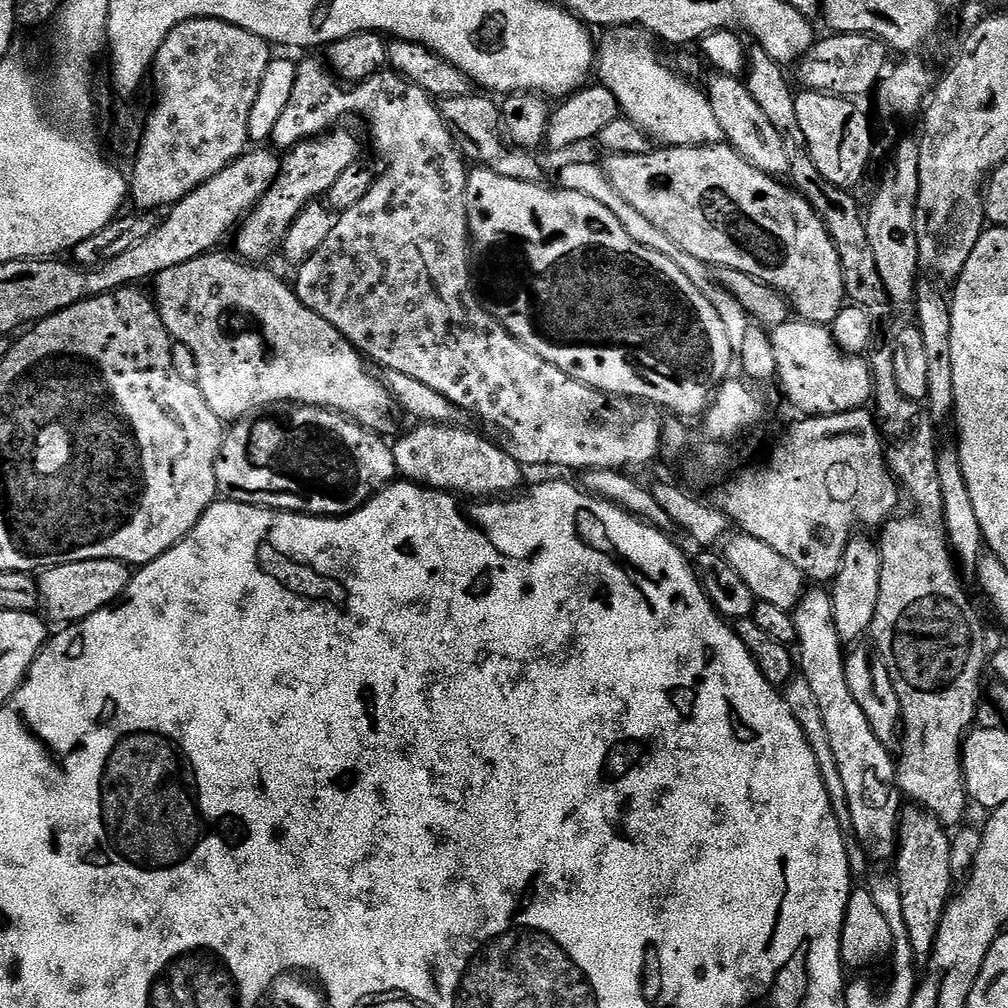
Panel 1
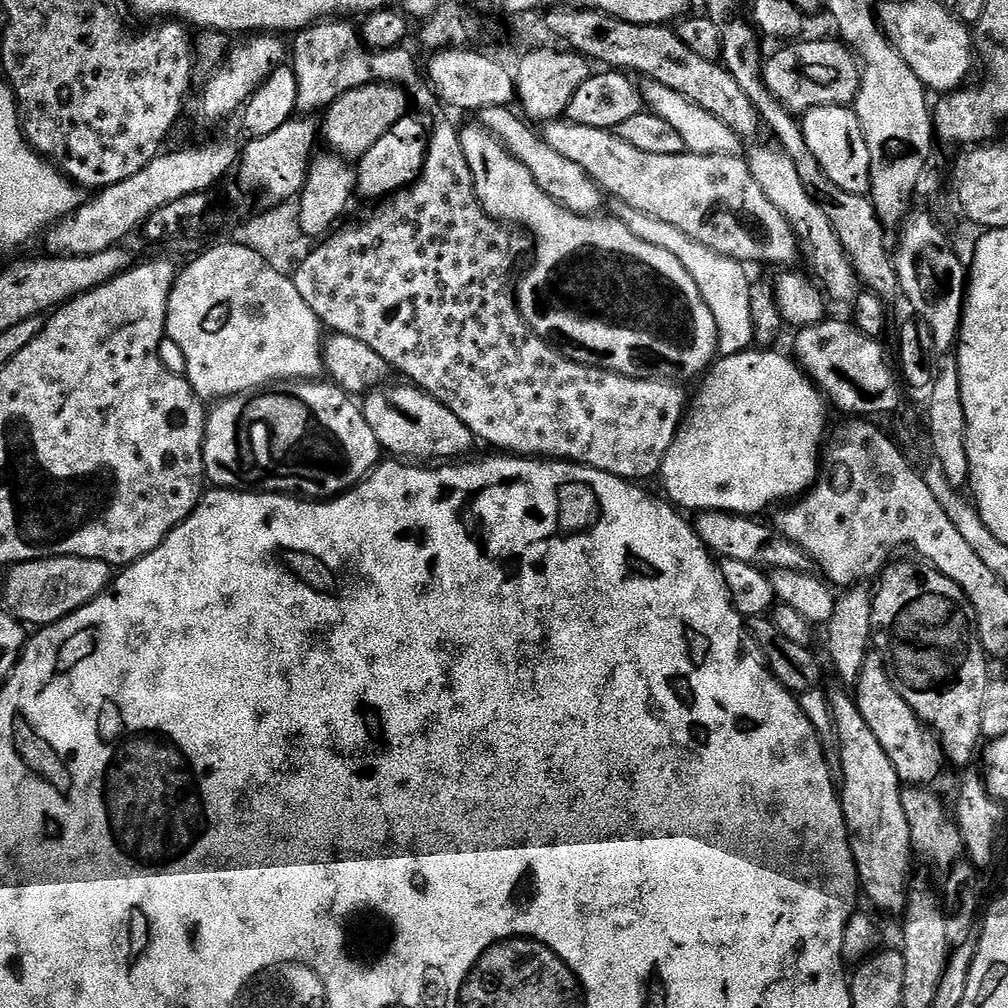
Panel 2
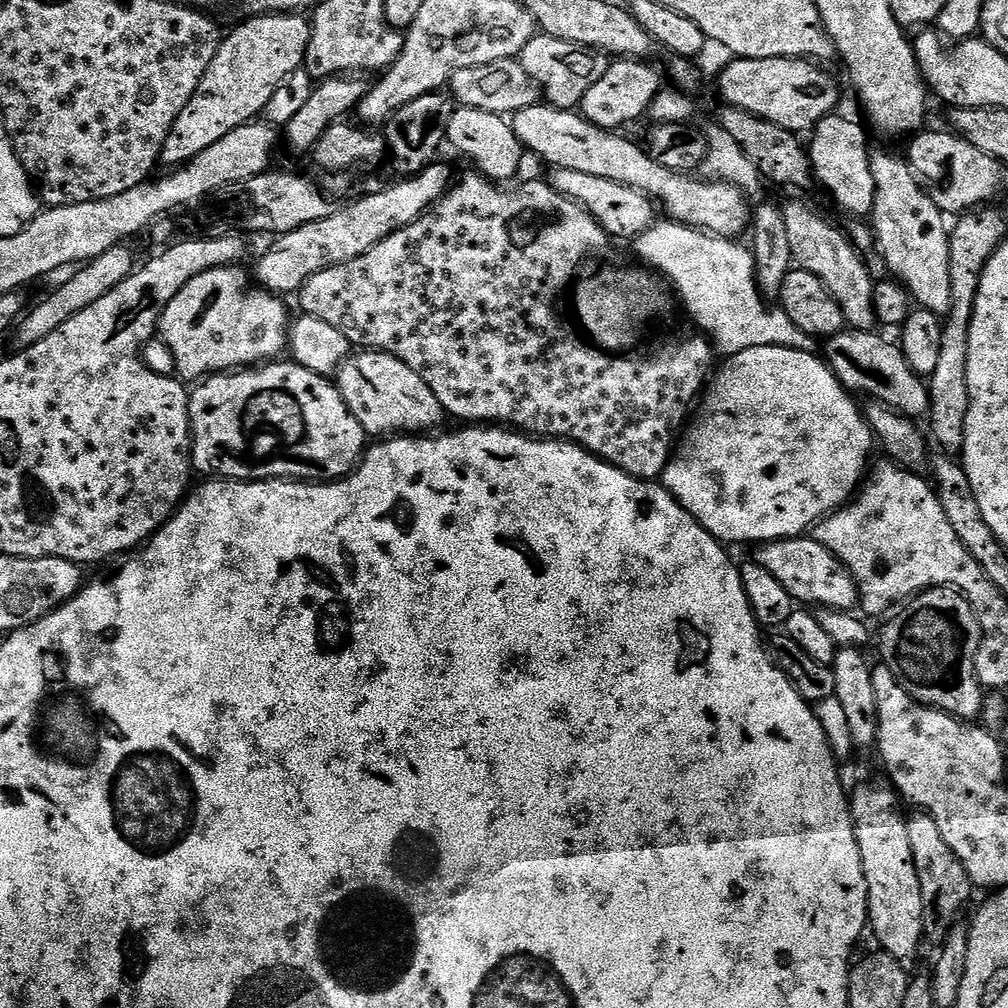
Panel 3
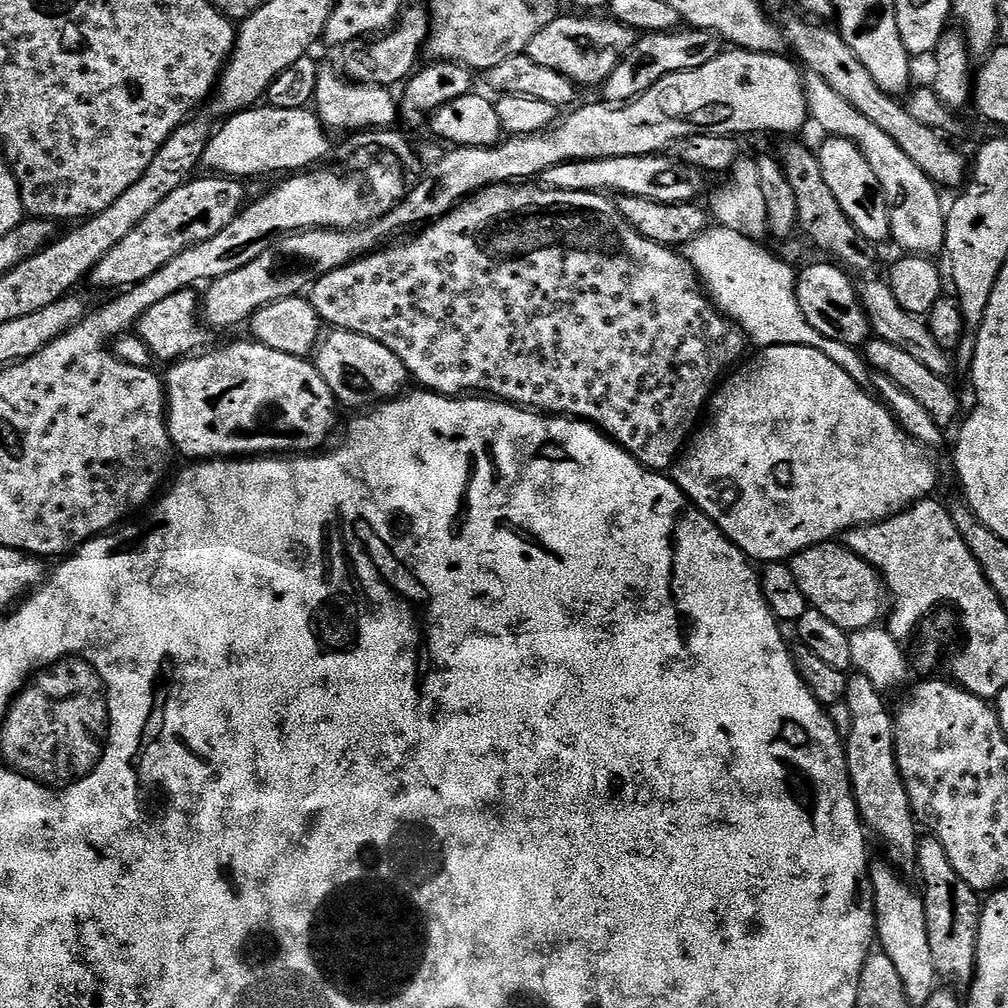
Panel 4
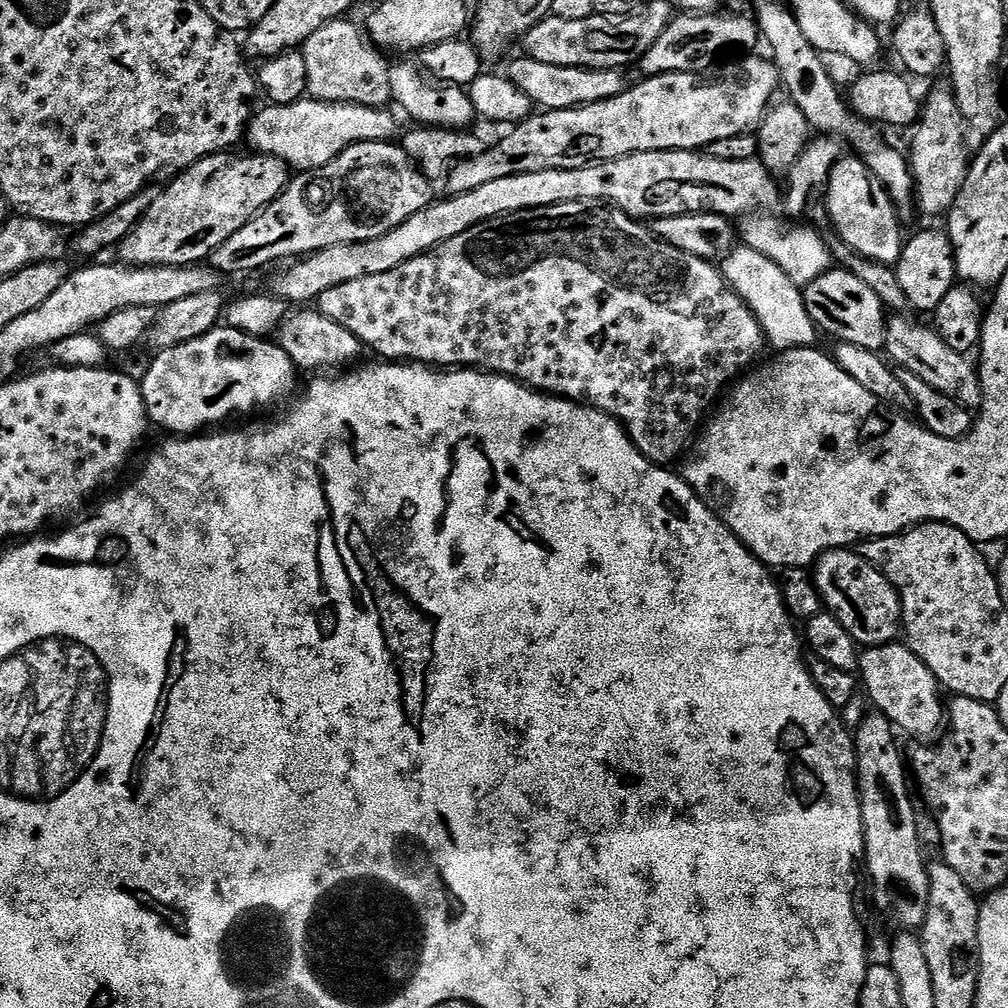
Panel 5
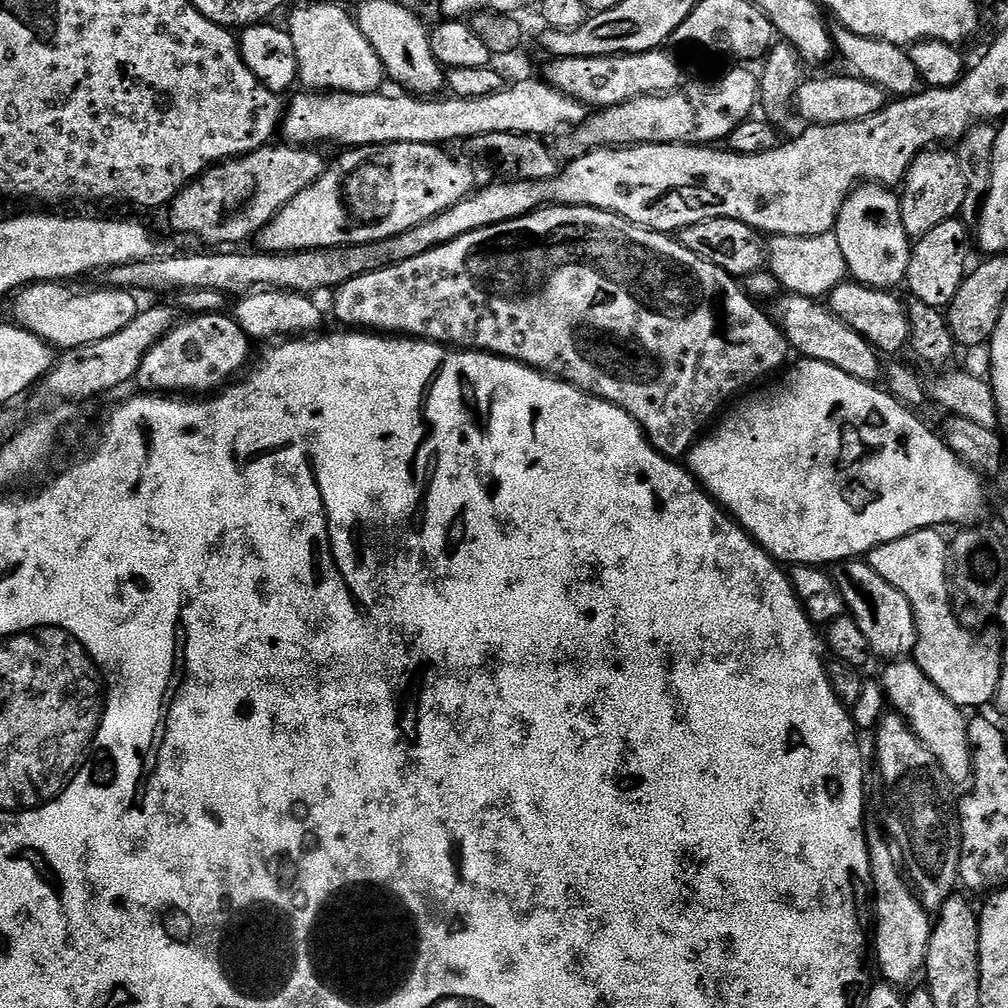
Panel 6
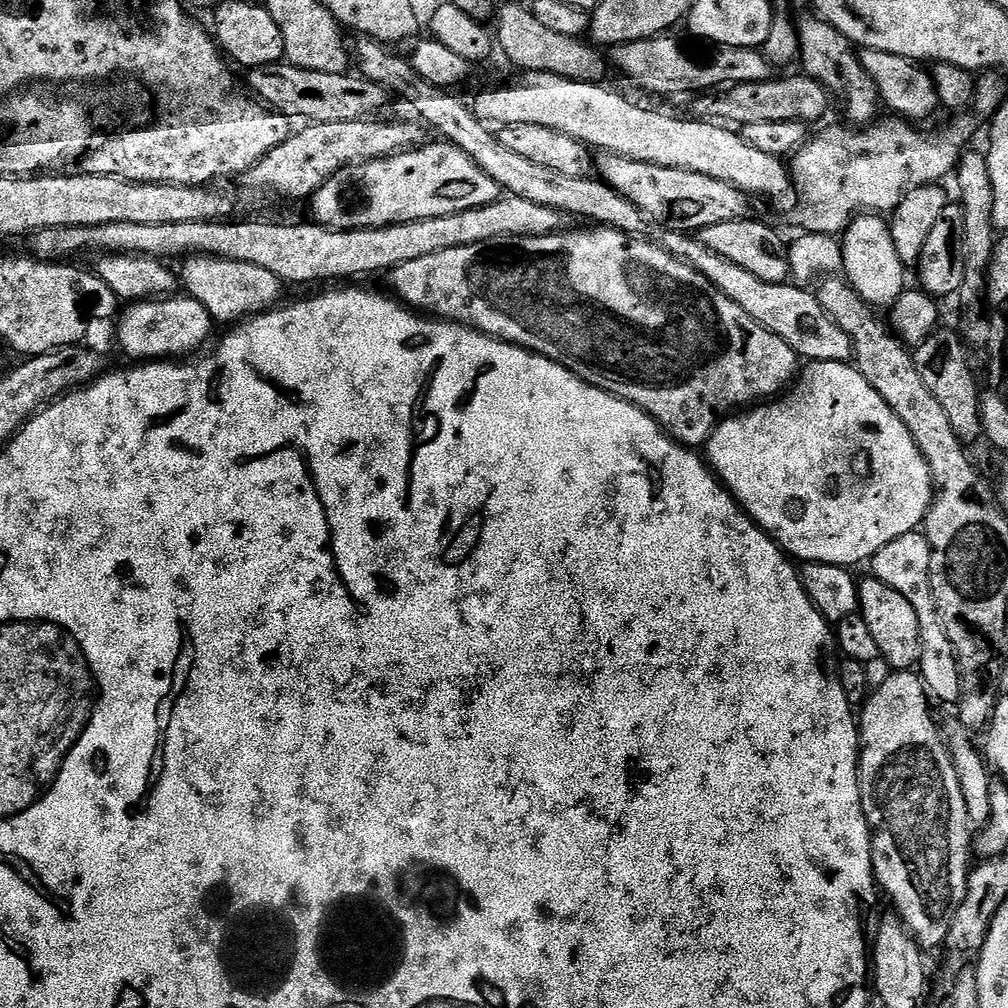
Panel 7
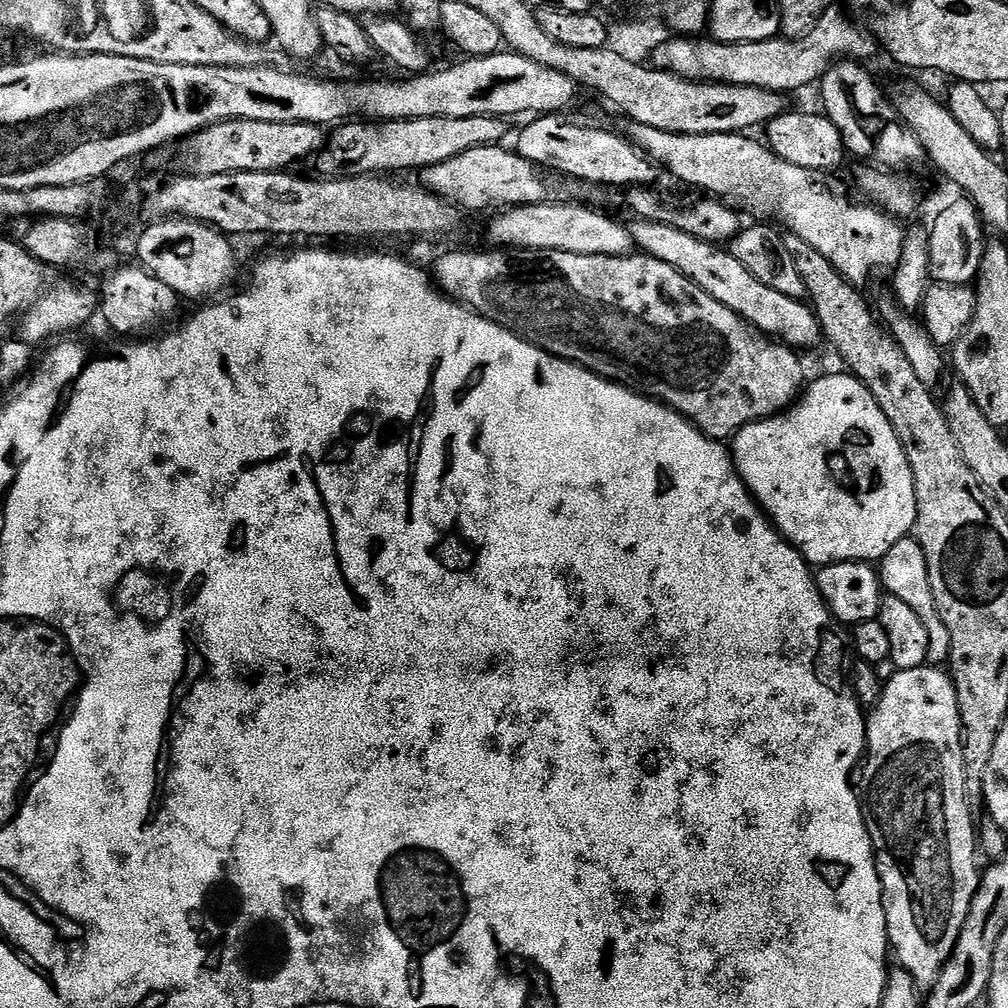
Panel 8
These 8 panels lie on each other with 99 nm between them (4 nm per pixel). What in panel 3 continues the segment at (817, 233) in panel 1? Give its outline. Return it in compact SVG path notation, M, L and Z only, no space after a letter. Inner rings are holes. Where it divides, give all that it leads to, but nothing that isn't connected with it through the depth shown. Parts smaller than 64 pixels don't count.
M538 102L518 110L510 120L516 139L525 149L537 152L552 168L583 170L586 174L598 174L598 178L614 178L626 186L634 186L648 193L659 202L669 217L678 224L703 228L714 236L740 238L750 228L749 197L733 184L713 182L692 174L666 170L632 140L612 130L596 128L584 119L579 111L554 108Z

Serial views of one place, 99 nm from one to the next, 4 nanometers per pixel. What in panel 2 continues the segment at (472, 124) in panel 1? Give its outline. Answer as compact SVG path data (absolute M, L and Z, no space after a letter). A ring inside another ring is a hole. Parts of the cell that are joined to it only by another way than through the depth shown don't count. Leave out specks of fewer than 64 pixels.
M511 107L483 108L478 113L479 127L495 136L515 160L522 162L522 166L530 170L532 181L546 195L554 198L554 202L563 204L566 210L579 216L595 216L603 213L606 193L596 180L590 178L590 174L586 174L582 166L570 162L570 158L562 158L558 150L551 149L550 145L544 141L543 135L519 111L516 111L517 113L512 111Z

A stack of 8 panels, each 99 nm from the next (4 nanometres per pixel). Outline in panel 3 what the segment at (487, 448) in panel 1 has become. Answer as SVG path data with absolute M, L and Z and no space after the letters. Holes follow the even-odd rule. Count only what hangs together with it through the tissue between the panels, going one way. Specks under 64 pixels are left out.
M360 350L350 354L334 377L350 414L358 418L372 438L391 438L397 434L428 434L446 420L444 407L434 398L434 390L398 358L385 352Z

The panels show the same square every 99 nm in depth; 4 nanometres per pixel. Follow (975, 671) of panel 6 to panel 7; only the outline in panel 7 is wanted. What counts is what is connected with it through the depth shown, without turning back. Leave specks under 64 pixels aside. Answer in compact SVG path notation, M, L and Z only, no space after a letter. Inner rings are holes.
M917 530L907 532L894 542L882 546L871 558L870 572L876 579L886 582L890 590L898 590L910 606L914 606L914 614L918 614L920 623L920 637L922 646L920 647L920 662L918 665L919 675L924 681L924 687L928 689L933 697L936 696L944 704L955 705L960 699L962 691L960 686L960 671L954 650L946 638L946 630L940 621L940 615L934 602L932 593L932 579L930 578L930 558L932 557L932 547L923 531Z

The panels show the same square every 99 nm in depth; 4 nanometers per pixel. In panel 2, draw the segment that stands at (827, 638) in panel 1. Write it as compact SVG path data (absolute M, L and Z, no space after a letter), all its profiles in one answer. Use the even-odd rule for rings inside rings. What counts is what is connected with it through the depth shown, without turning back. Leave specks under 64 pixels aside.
M844 692L827 693L828 705L832 711L832 726L836 729L836 741L840 747L839 779L842 787L838 795L840 805L844 811L844 821L848 827L848 841L852 857L856 863L856 873L860 879L863 895L880 912L903 913L907 906L910 881L913 879L912 839L910 838L910 826L906 826L906 814L902 810L902 785L898 774L894 770L894 762L886 758L886 750L882 750L878 738L874 738L870 726L866 726L866 718L862 718L862 710L858 710L855 699Z

